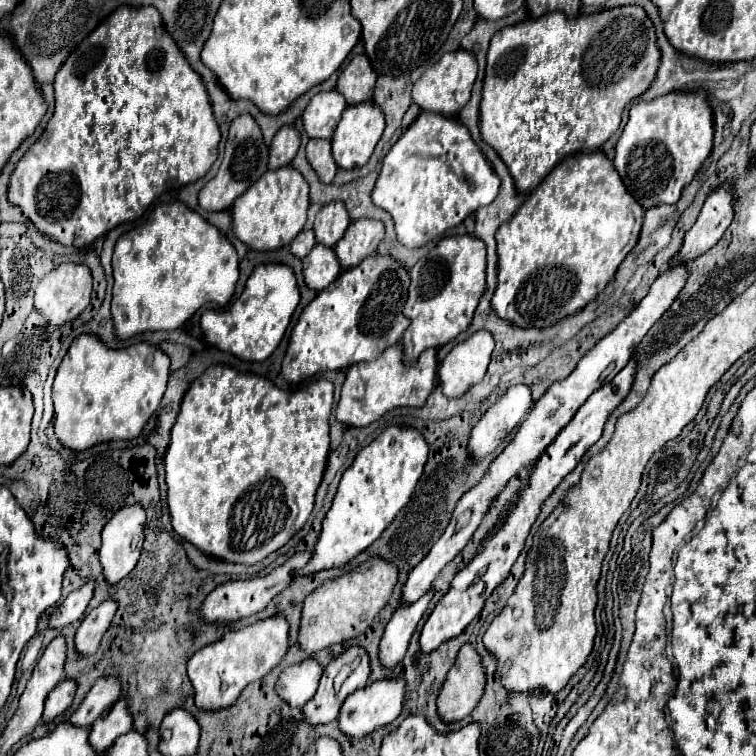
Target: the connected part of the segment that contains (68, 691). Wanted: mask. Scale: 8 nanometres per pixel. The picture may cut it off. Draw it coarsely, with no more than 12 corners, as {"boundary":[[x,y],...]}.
{"boundary":[[63,679],[45,699],[43,721],[71,705],[77,683]]}

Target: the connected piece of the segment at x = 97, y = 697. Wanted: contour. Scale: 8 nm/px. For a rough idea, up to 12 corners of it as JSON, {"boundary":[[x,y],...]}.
{"boundary":[[115,673],[99,677],[71,723],[91,727],[121,697]]}

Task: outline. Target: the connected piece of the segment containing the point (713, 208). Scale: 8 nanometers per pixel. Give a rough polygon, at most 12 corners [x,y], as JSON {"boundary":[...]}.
{"boundary":[[731,185],[707,197],[683,247],[669,261],[683,267],[717,245],[733,221]]}

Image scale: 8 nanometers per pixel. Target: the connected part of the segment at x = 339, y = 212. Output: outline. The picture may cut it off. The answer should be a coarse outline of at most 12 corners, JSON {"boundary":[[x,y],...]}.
{"boundary":[[331,201],[315,217],[317,243],[335,247],[351,217],[343,201]]}

